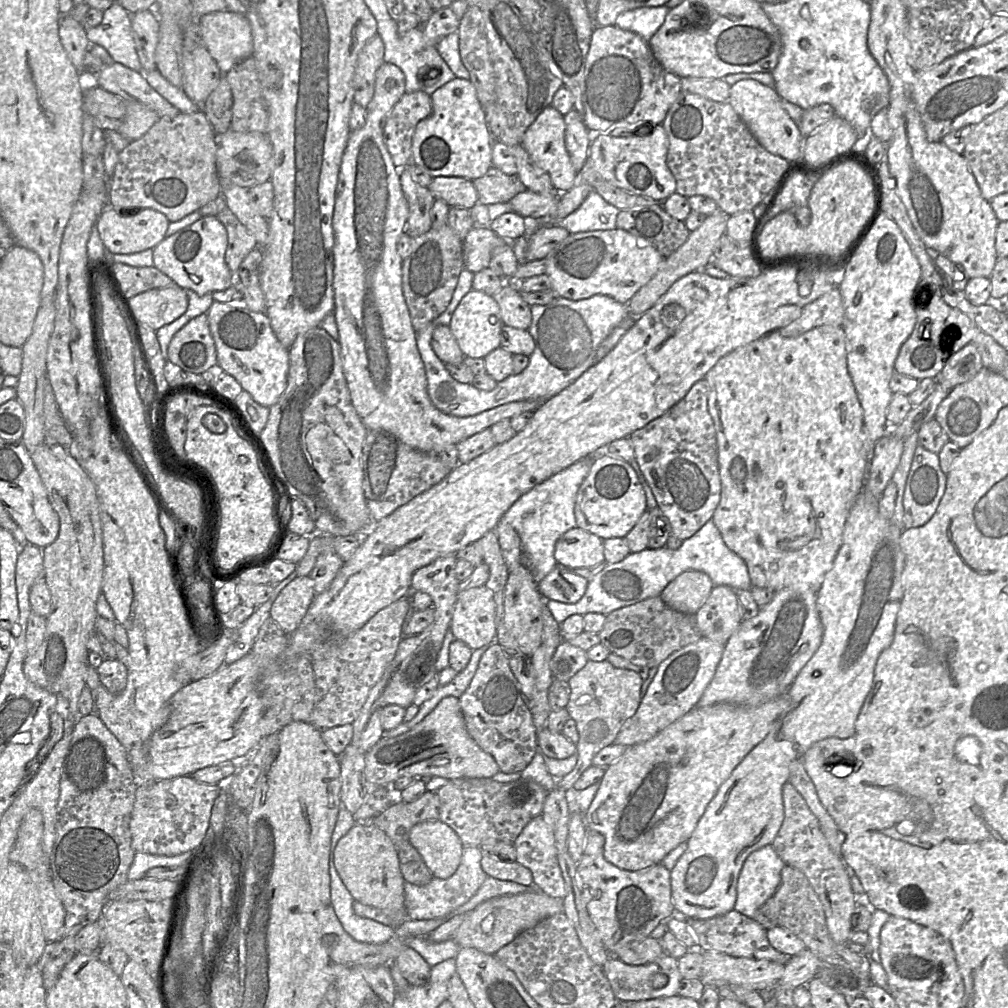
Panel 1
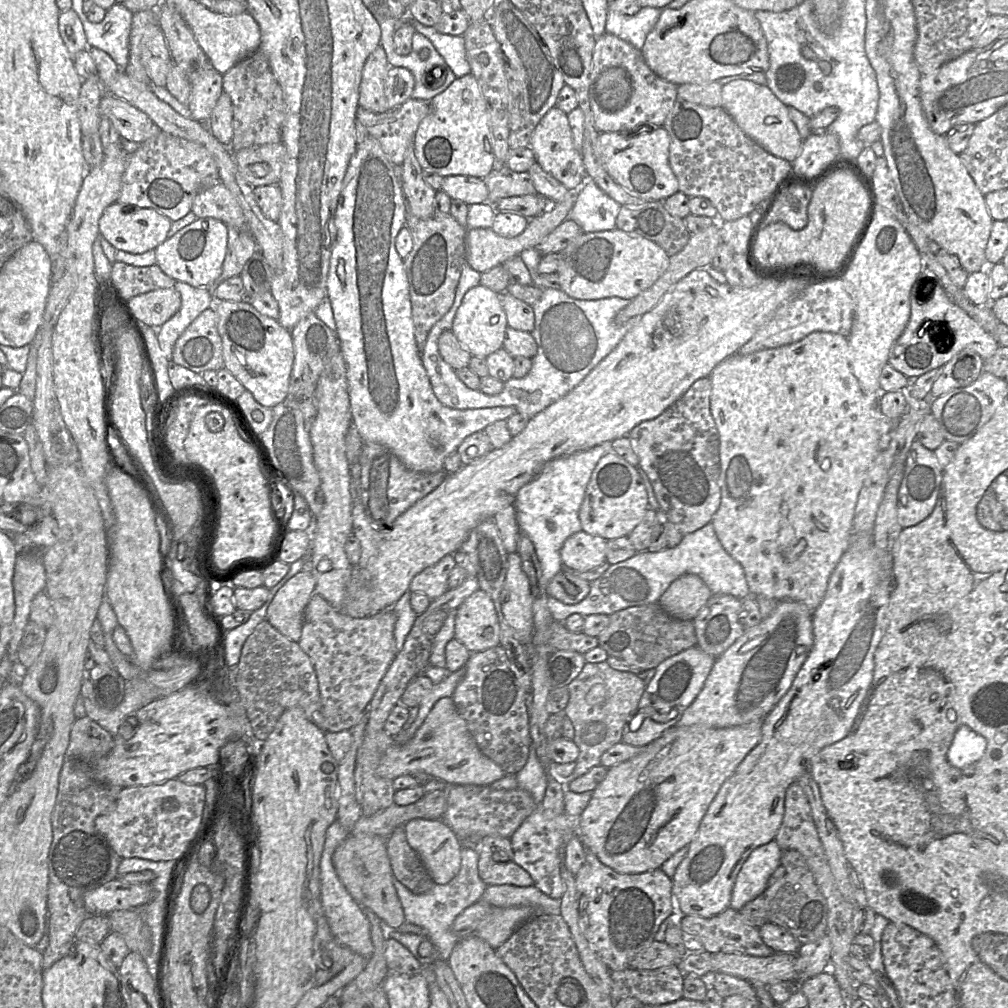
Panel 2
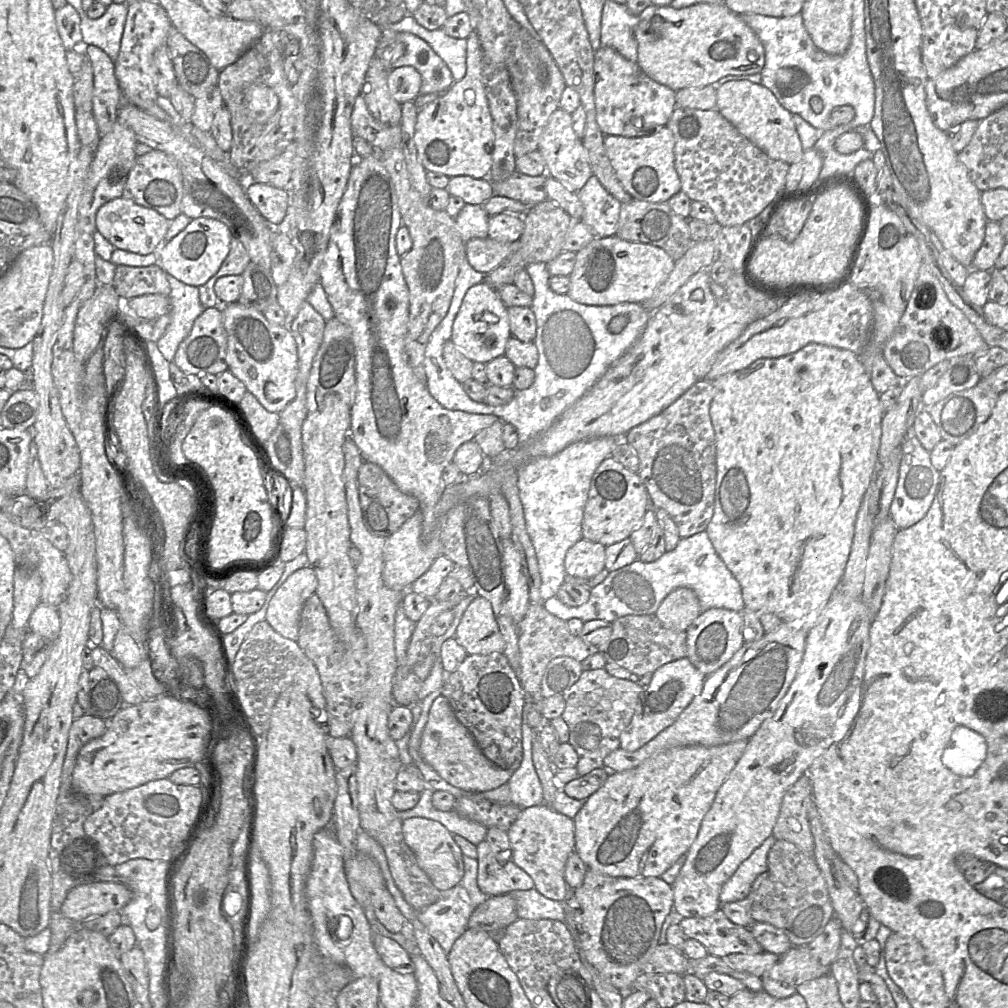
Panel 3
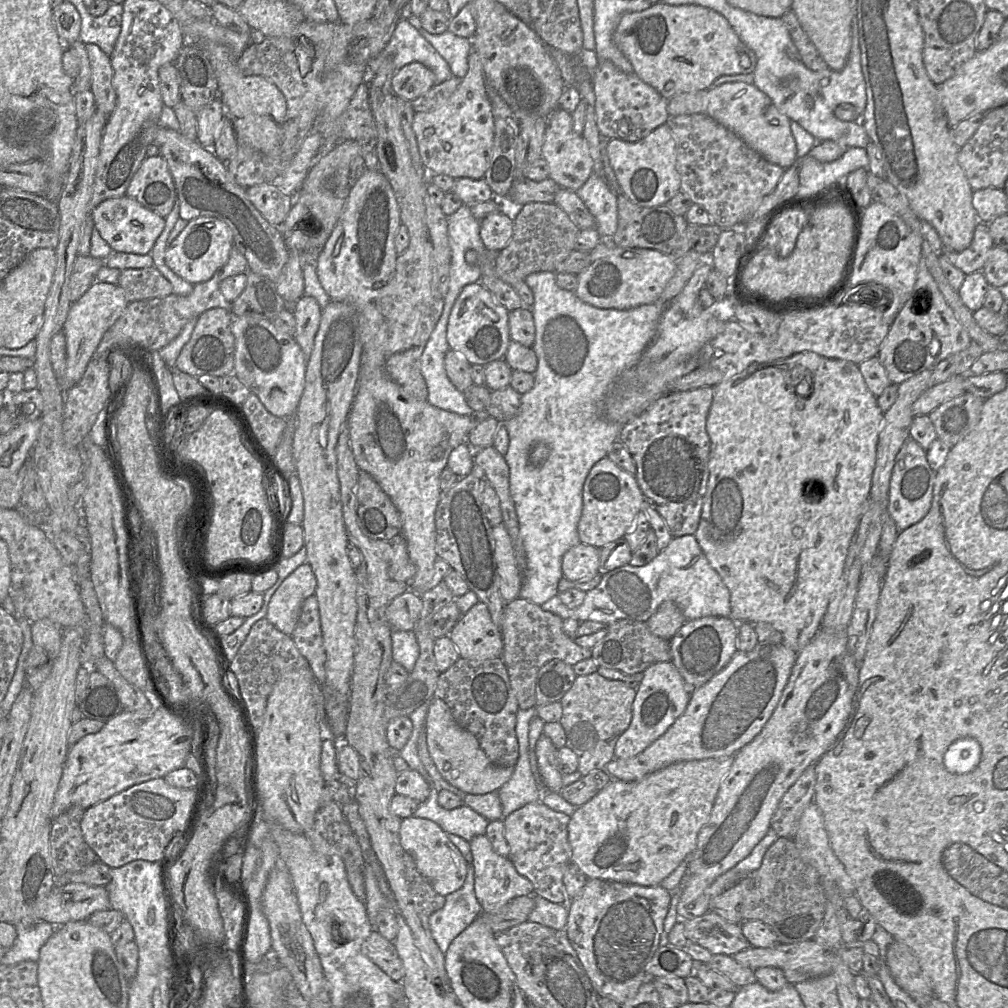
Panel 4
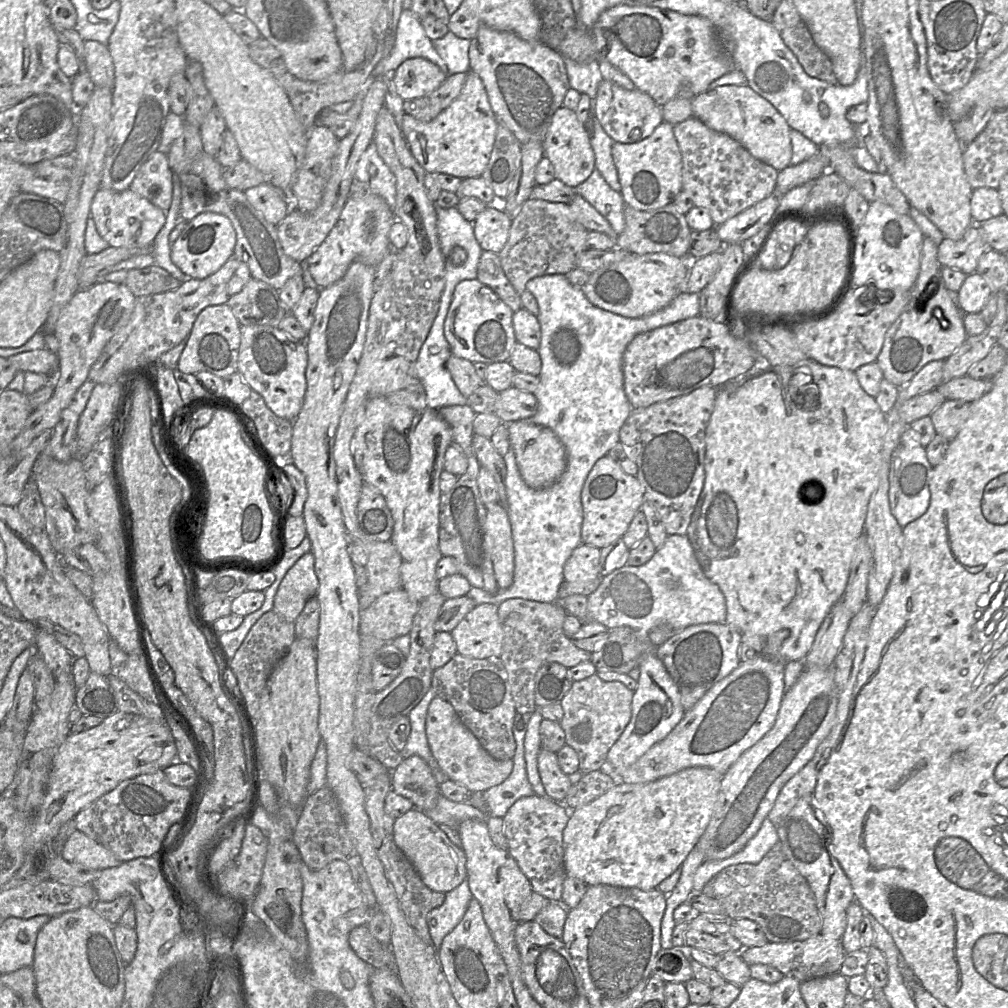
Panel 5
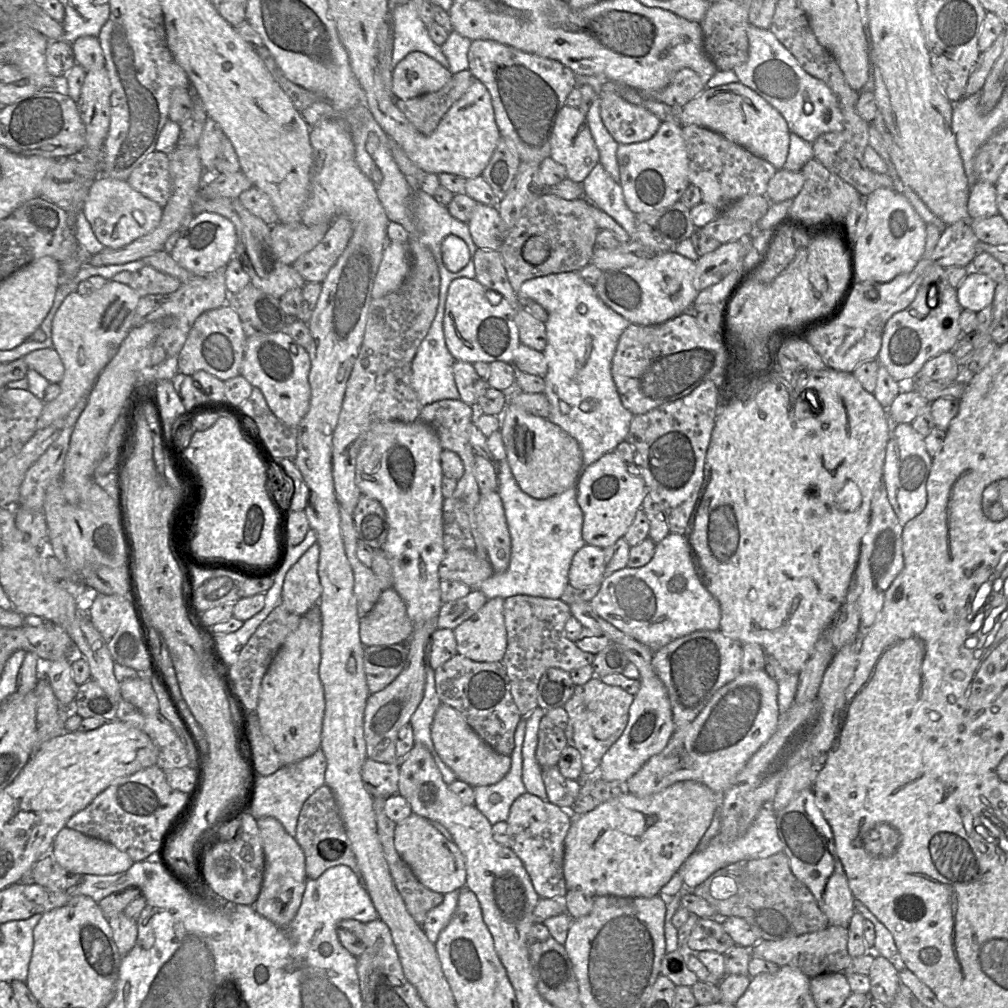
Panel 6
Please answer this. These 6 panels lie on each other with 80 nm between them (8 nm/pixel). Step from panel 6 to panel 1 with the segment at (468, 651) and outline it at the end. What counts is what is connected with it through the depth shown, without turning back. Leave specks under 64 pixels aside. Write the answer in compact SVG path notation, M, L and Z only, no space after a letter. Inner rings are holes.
M485 585L460 591L450 630L472 650L497 642L496 603Z

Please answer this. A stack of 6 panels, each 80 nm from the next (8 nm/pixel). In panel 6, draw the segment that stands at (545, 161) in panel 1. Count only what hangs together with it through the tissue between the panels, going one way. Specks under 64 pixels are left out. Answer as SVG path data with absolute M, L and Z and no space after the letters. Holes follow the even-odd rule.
M563 106L550 137L550 158L562 165L568 179L583 183L599 162L586 115L578 107Z

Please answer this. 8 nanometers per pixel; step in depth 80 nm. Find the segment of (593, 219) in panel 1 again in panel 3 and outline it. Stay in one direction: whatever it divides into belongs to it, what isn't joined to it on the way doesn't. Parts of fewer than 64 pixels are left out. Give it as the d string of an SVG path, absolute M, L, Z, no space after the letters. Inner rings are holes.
M594 175L576 194L583 205L580 221L593 231L595 237L615 235L621 203L606 191Z

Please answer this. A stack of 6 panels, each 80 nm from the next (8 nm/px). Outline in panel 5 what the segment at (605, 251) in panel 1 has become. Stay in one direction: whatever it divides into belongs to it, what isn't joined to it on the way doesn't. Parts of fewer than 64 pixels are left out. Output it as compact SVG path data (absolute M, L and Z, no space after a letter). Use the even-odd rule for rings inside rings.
M648 253L627 255L623 260L605 266L589 274L589 279L581 290L595 306L614 314L639 318L666 307L677 295L686 292L688 270L680 258L666 253Z

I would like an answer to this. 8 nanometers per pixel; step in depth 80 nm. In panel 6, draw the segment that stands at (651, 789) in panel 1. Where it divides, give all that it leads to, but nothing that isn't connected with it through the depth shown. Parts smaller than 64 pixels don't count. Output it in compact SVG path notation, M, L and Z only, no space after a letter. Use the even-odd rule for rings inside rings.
M695 781L677 782L664 790L647 796L638 797L631 793L621 793L610 800L598 805L595 809L585 814L572 816L571 826L564 840L563 874L567 890L578 890L585 895L619 896L619 897L644 897L651 898L659 894L661 888L668 883L672 876L679 870L685 860L697 849L697 846L709 828L713 816L720 808L720 796L716 795L709 787Z

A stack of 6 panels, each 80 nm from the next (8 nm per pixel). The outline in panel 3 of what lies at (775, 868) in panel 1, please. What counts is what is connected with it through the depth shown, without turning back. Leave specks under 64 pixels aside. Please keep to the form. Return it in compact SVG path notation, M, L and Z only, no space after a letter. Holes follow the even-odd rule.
M773 835L769 836L738 866L721 888L720 901L722 904L736 902L748 896L756 878L767 871L768 853L776 840Z

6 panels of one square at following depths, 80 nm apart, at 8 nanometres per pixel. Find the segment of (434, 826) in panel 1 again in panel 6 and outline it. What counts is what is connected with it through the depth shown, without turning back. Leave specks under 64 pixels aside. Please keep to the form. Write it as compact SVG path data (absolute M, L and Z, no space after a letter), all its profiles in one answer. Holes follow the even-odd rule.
M412 813L397 823L394 832L394 845L398 854L426 888L446 894L465 887L466 869L463 855L457 845L447 840L428 822L428 819Z

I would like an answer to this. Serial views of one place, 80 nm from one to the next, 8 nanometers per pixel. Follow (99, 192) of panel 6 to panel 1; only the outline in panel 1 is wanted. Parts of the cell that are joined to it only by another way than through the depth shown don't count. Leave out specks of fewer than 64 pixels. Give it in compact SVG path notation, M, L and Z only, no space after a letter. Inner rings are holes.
M109 204L100 214L96 227L105 248L111 254L133 254L156 247L165 237L169 220L154 209L129 209L133 212L122 214Z

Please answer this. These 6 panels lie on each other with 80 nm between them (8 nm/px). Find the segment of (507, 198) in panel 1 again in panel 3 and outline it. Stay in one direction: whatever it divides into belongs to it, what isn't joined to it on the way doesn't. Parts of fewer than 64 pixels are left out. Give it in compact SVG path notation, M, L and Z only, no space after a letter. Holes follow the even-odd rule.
M516 171L507 179L501 182L492 183L492 187L494 190L494 194L497 196L507 197L509 199L522 202L525 205L533 206L547 199L547 194L545 190L545 182L547 177L550 176L546 174L543 176L528 176Z

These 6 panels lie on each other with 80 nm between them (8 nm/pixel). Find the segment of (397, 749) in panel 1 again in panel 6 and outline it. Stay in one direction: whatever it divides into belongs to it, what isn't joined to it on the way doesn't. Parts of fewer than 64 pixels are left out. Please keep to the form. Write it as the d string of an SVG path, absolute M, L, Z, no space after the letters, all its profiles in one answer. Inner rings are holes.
M442 704L431 724L431 738L441 760L454 772L456 778L471 787L489 786L499 782L510 770L510 756L493 750L454 708Z

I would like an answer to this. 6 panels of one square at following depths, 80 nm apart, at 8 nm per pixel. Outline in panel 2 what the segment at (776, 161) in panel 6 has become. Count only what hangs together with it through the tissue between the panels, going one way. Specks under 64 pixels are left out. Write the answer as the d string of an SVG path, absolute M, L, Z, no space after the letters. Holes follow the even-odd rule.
M738 79L722 85L722 108L738 127L768 153L793 162L799 155L803 143L795 124L785 106L766 86L753 81Z

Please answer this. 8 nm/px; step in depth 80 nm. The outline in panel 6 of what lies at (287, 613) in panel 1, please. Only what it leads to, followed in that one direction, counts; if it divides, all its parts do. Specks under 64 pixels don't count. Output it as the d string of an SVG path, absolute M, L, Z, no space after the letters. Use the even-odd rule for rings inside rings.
M315 542L286 573L281 604L287 611L303 616L318 605L322 593L318 576L319 552Z

